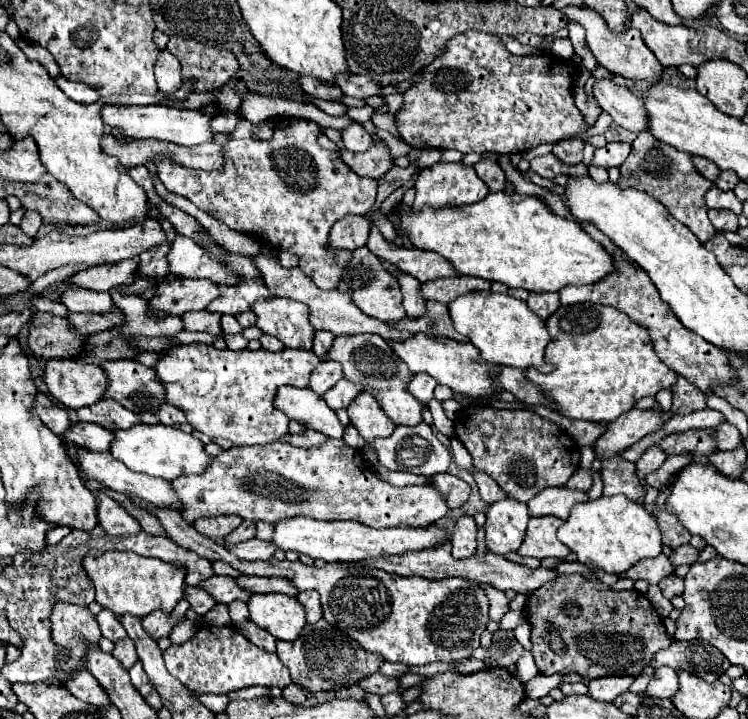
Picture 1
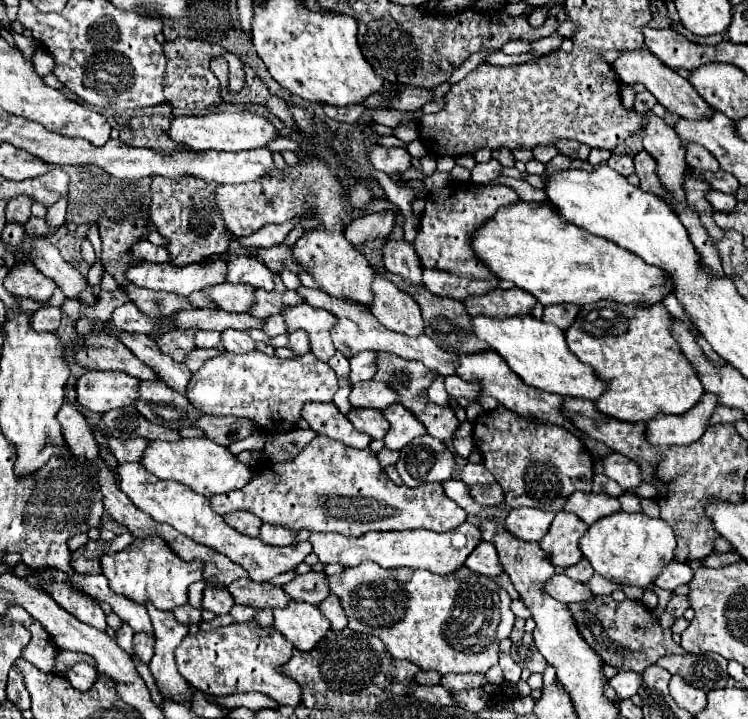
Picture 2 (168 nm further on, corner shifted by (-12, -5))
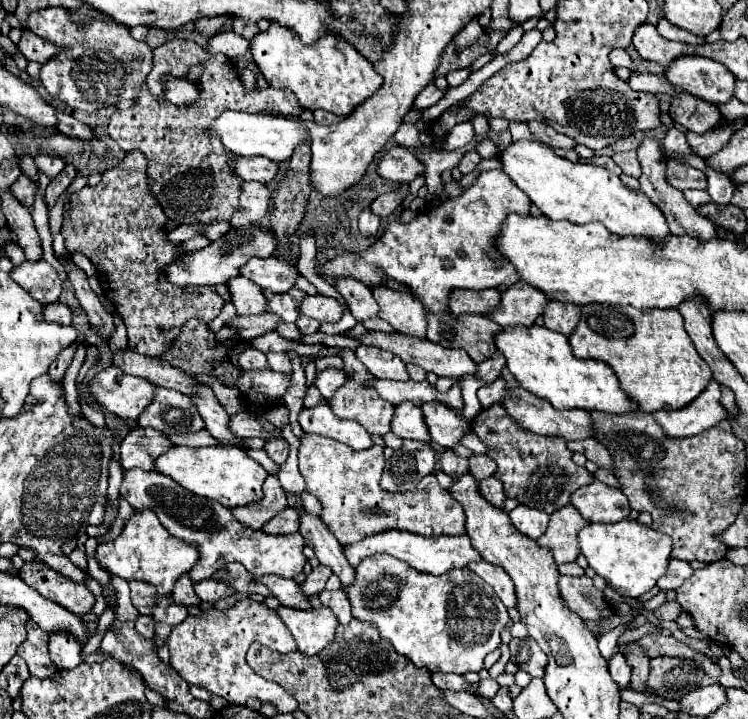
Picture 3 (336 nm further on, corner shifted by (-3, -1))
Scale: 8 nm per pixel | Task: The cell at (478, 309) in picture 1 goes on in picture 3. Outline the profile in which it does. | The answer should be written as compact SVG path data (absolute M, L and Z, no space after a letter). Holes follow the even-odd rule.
M507 327L495 335L495 347L505 355L507 369L519 381L519 385L537 397L547 399L555 409L585 409L607 413L635 411L633 401L619 387L619 381L609 365L595 359L577 359L571 353L565 335L559 335L547 327Z

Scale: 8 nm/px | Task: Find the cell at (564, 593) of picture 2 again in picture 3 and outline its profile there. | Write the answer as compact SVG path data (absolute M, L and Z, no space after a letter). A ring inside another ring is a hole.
M561 575L559 577L559 593L563 603L577 613L581 619L597 619L599 609L603 607L603 593L595 589L593 579L587 575L581 577L571 577L571 575Z

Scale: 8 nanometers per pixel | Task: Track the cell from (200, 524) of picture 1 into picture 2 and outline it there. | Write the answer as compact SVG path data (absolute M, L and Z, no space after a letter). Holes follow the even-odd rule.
M230 511L224 519L226 519L226 523L230 527L234 527L236 531L240 531L244 535L250 535L250 537L258 537L260 535L262 521L256 519L256 515L252 515L250 511Z

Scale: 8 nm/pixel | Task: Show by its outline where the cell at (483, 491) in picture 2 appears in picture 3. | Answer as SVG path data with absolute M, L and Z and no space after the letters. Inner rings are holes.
M487 477L483 481L479 481L479 493L495 507L503 507L505 501L505 493L503 493L503 485L499 483L499 479L495 477Z

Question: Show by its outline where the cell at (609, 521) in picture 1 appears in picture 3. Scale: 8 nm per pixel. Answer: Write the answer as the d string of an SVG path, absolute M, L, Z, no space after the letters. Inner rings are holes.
M623 519L619 523L589 523L579 531L577 541L589 567L619 595L633 599L655 587L657 579L667 569L671 553L671 539L667 535L633 519Z

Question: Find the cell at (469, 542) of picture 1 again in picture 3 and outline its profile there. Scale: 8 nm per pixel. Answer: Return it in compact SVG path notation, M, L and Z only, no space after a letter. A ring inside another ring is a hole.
M473 561L467 565L471 571L475 571L483 581L487 581L505 607L515 607L515 587L511 583L511 577L505 573L503 567L491 565L487 561Z

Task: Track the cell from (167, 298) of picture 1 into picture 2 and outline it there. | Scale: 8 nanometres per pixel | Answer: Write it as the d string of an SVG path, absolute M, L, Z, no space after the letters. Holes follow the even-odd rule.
M220 283L204 291L218 303L220 309L234 313L248 313L248 307L252 307L252 299L256 299L254 297L256 287L248 287L248 285Z

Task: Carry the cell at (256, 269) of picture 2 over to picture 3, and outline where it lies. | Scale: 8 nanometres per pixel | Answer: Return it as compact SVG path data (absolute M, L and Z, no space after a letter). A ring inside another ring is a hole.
M275 255L271 257L255 257L245 267L241 267L239 275L251 279L261 289L269 289L273 293L285 293L295 285L295 279L299 277L285 259L279 259Z

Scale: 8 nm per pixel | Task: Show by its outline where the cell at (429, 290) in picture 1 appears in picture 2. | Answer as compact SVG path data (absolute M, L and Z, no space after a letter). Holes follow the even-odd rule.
M512 287L508 291L494 289L482 297L468 297L464 305L472 317L488 315L494 319L508 319L516 315L530 315L536 299L524 289Z

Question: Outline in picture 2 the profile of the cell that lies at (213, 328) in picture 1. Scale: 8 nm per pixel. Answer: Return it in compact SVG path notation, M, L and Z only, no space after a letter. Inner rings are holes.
M236 329L224 331L224 333L222 333L222 343L224 343L224 347L226 347L228 351L232 351L232 353L248 353L248 351L256 351L256 349L258 349L256 343L250 339L248 333L236 331Z

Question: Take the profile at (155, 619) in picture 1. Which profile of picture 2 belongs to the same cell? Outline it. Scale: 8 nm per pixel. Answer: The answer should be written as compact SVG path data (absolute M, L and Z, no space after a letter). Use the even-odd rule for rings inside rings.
M186 603L184 607L176 607L174 615L176 615L176 619L178 619L180 623L186 623L186 625L192 625L192 623L202 621L202 611L196 609L196 607L192 607L190 603Z

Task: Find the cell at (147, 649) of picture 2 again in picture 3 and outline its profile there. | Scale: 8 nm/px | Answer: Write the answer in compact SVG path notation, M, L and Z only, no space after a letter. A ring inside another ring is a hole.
M139 615L137 621L135 621L135 631L139 635L143 635L145 639L153 639L153 619Z

